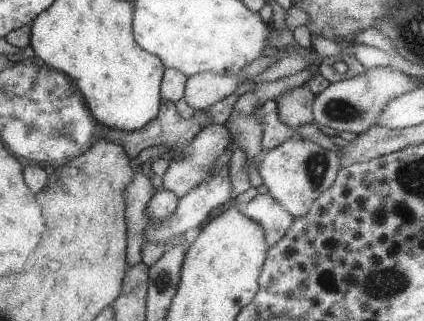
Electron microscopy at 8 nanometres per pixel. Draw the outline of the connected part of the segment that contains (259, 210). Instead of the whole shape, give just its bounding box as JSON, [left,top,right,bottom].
[240,194,292,247]

